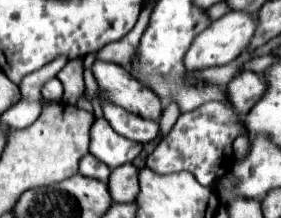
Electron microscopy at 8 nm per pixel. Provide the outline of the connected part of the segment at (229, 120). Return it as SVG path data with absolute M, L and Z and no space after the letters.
M208 102L208 106L200 106L196 112L180 114L172 132L160 140L156 150L148 156L148 168L156 174L174 174L174 172L190 172L202 186L214 186L222 180L234 164L232 142L240 134L240 124L236 122L236 114L228 110L228 106L220 106L220 102Z

